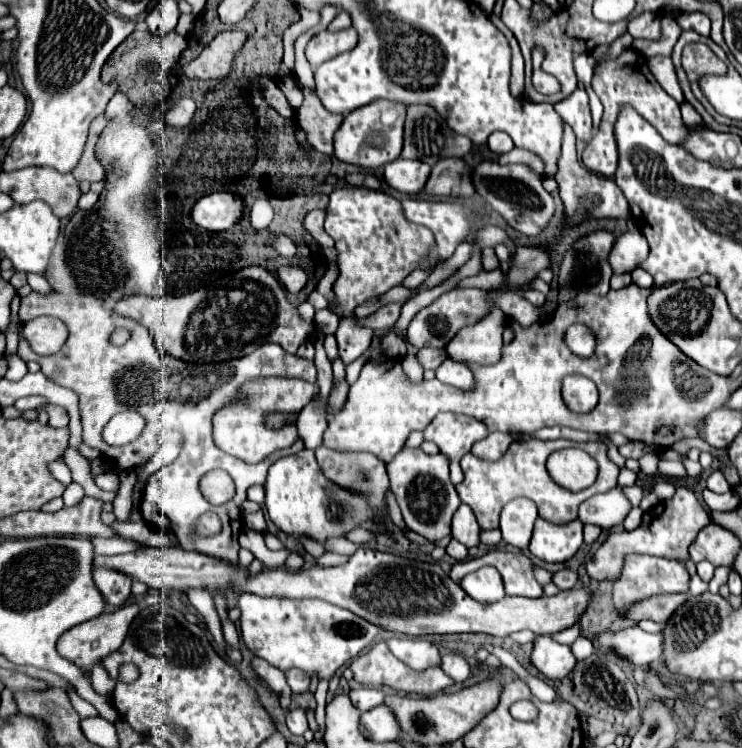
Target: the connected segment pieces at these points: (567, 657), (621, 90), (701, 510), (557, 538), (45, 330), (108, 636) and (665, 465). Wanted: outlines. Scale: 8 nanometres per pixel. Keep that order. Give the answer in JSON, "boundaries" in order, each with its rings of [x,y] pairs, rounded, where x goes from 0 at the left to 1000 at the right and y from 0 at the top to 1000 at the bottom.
{"boundaries":[[[[740,849],[721,852],[721,865],[716,873],[716,889],[732,900],[737,908],[759,908],[770,900],[778,881],[764,862],[748,860]]],[[[842,66],[842,68],[837,71],[837,76],[832,76],[829,82],[818,82],[815,87],[810,87],[807,98],[799,103],[799,119],[802,119],[802,124],[807,127],[807,132],[810,132],[810,138],[813,138],[813,156],[810,156],[810,164],[807,164],[807,175],[802,178],[802,183],[799,183],[796,189],[802,189],[802,186],[807,186],[807,189],[826,189],[826,186],[829,186],[829,180],[826,180],[826,164],[829,164],[829,159],[832,159],[832,154],[834,154],[837,140],[840,140],[840,138],[848,138],[848,140],[858,146],[861,154],[867,154],[867,159],[872,159],[877,167],[883,167],[883,172],[891,178],[891,183],[894,183],[896,189],[902,189],[902,191],[907,191],[907,194],[920,191],[920,162],[918,162],[918,151],[915,151],[912,135],[910,135],[907,130],[902,130],[902,127],[891,119],[891,114],[884,110],[875,95],[869,76],[858,74],[853,66]]],[[[912,651],[912,659],[904,667],[899,667],[896,672],[883,675],[883,680],[875,680],[867,689],[867,697],[864,697],[864,702],[858,707],[823,713],[815,721],[813,731],[791,753],[791,766],[794,766],[794,771],[799,771],[805,777],[818,777],[818,774],[829,777],[829,771],[840,763],[840,750],[842,750],[845,742],[872,739],[872,742],[883,742],[883,745],[910,747],[910,750],[923,755],[929,769],[937,769],[937,753],[929,747],[926,734],[937,723],[942,710],[956,699],[958,699],[958,694],[953,689],[950,678],[939,670],[937,659],[931,654],[926,654],[926,651]]],[[[735,694],[721,697],[713,737],[735,753],[767,750],[786,726],[786,699],[770,697],[764,702],[748,702]]],[[[50,424],[39,432],[26,432],[26,448],[34,451],[47,472],[77,472],[90,456],[90,437],[74,424]]],[[[179,806],[179,809],[166,809],[163,814],[136,820],[133,825],[128,825],[128,828],[112,833],[112,836],[104,836],[101,841],[93,841],[93,844],[85,846],[85,852],[80,854],[80,862],[77,862],[80,876],[82,876],[82,878],[93,878],[96,886],[101,886],[106,894],[112,894],[112,897],[117,900],[117,905],[123,905],[125,889],[133,886],[136,881],[142,881],[144,876],[155,873],[155,870],[163,865],[163,860],[166,860],[166,854],[168,854],[168,849],[171,849],[174,836],[177,836],[179,825],[182,825],[187,817],[190,817],[190,811],[182,809],[182,806]]],[[[899,614],[888,616],[888,632],[899,635],[899,638],[915,638],[915,640],[926,638],[926,630],[923,630],[920,619],[915,619],[915,616],[899,616]]]]}

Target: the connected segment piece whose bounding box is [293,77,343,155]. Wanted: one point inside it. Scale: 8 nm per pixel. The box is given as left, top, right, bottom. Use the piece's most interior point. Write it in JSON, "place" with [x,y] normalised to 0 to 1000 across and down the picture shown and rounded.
{"place":[433,166]}

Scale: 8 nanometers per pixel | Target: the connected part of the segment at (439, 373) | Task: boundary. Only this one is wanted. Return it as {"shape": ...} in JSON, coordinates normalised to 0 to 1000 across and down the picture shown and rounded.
{"shape":[[[600,480],[589,493],[586,493],[586,504],[594,509],[594,512],[602,512],[602,515],[611,515],[611,517],[619,517],[619,520],[635,520],[637,517],[637,499],[621,488],[621,485],[613,485],[608,480]]]}

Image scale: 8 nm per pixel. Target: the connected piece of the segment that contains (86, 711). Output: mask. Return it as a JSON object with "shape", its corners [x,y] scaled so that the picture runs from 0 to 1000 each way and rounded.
{"shape":[[[101,924],[93,926],[93,934],[96,934],[96,940],[98,940],[98,945],[101,945],[101,951],[106,953],[109,961],[117,961],[117,959],[125,959],[125,956],[131,959],[133,956],[133,951],[123,940],[117,940],[115,934],[109,934]]]}

